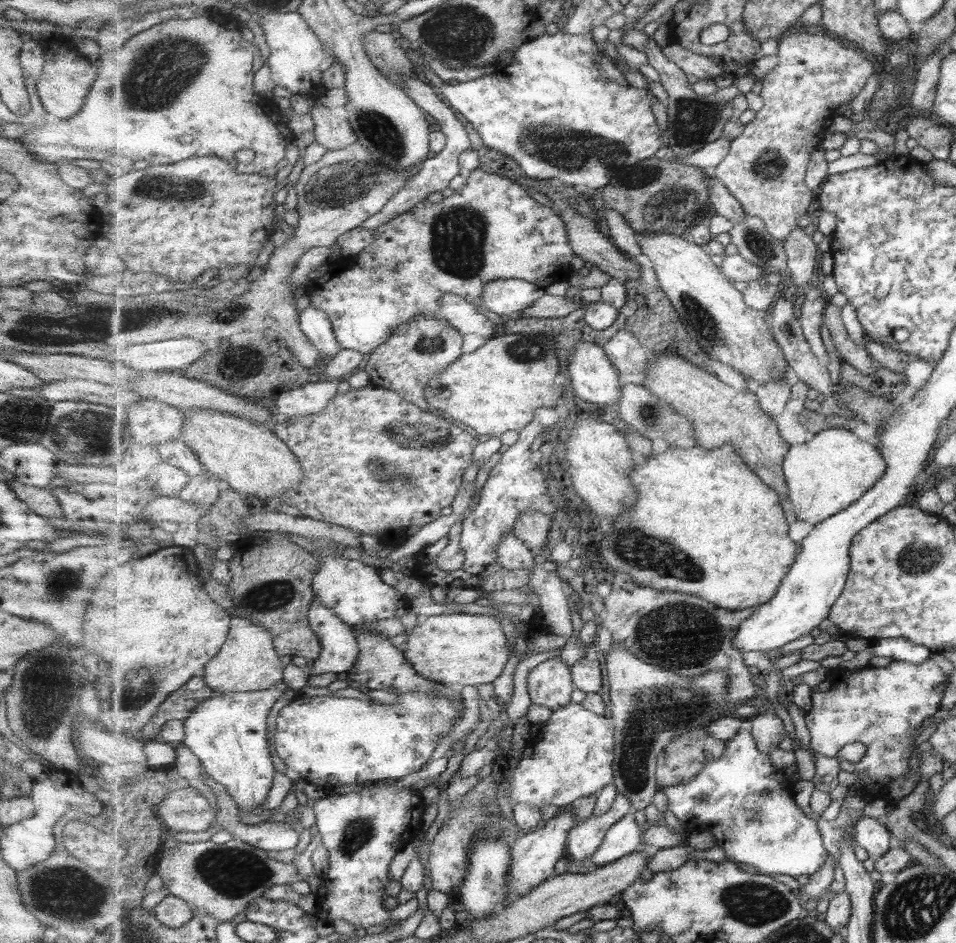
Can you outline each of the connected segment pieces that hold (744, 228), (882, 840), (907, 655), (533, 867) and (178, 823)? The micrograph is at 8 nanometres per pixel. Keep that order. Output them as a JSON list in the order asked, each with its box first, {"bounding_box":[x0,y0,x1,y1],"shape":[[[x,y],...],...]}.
[{"bounding_box":[729,214,792,279],"shape":[[[747,214],[743,222],[735,222],[729,234],[741,256],[756,264],[763,273],[777,272],[783,279],[792,279],[784,241],[775,238],[767,230],[763,218]]]},{"bounding_box":[855,816,892,860],"shape":[[[865,816],[855,823],[856,842],[869,851],[870,858],[876,860],[892,848],[892,834],[882,820]]]},{"bounding_box":[872,638,933,664],"shape":[[[883,638],[872,643],[874,656],[891,658],[892,661],[905,660],[913,664],[923,664],[930,660],[933,650],[917,644],[909,638]]]},{"bounding_box":[508,806,577,901],"shape":[[[563,806],[542,828],[537,828],[522,837],[513,838],[513,862],[512,868],[508,872],[508,894],[512,895],[511,901],[527,895],[532,889],[554,876],[553,870],[555,870],[555,864],[559,862],[559,858],[567,857],[566,846],[569,833],[572,832],[577,822],[572,806]]]},{"bounding_box":[158,787,217,832],"shape":[[[192,787],[171,791],[159,803],[158,816],[169,832],[205,832],[217,820],[209,800]]]}]

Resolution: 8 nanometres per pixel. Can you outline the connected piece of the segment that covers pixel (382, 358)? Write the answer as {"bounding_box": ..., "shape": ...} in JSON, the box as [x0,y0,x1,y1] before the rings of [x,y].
{"bounding_box":[365,318,468,409],"shape":[[[417,318],[397,328],[393,336],[383,345],[379,345],[369,356],[365,372],[375,387],[394,390],[404,396],[408,402],[415,403],[421,409],[431,409],[426,392],[433,377],[457,361],[468,349],[465,336],[449,321],[442,319]]]}

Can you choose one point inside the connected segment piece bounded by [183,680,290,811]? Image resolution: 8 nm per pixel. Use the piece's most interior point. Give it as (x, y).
(228, 732)

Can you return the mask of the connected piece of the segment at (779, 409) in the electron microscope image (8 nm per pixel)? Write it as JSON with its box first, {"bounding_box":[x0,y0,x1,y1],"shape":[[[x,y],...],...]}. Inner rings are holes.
{"bounding_box":[755,382,793,418],"shape":[[[767,382],[760,385],[755,394],[765,414],[777,418],[785,413],[791,402],[793,382]]]}

